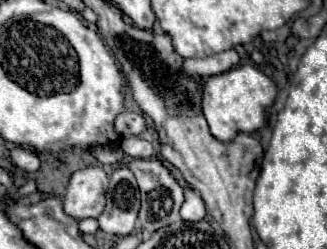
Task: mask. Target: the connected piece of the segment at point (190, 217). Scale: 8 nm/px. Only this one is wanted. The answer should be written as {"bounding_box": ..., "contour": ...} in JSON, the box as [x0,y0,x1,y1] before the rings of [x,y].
{"bounding_box":[181,186,207,222],"contour":[[[185,186],[185,202],[181,206],[181,218],[187,222],[197,222],[197,220],[205,218],[205,214],[207,214],[207,208],[205,208],[205,202],[203,202],[199,190]]]}

